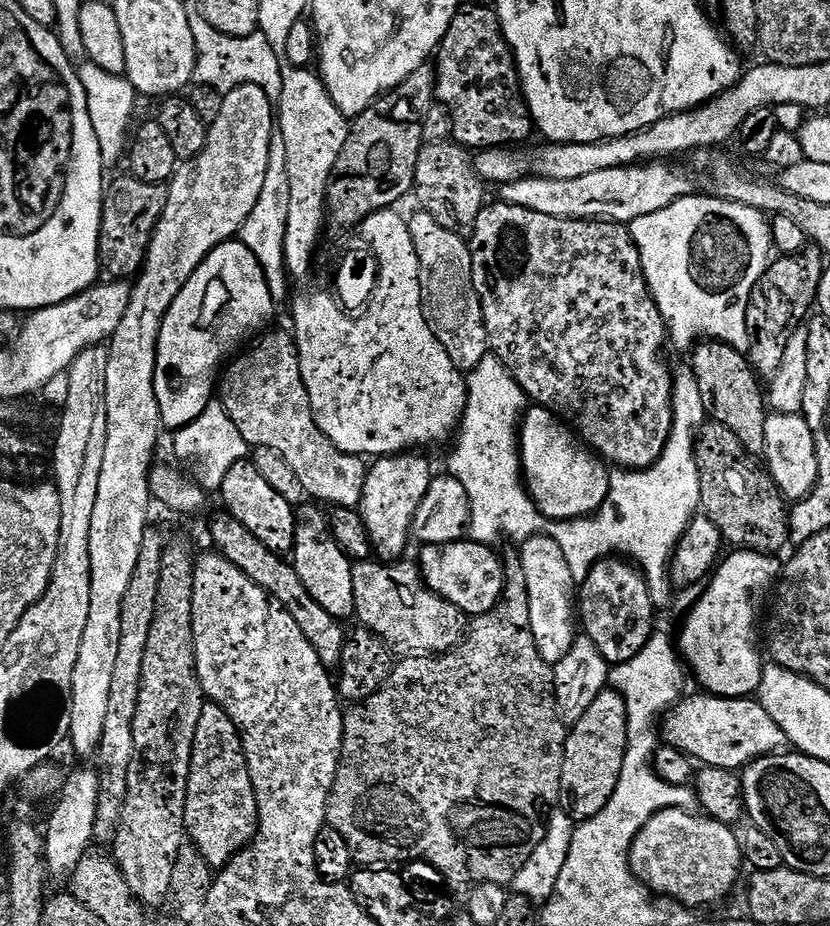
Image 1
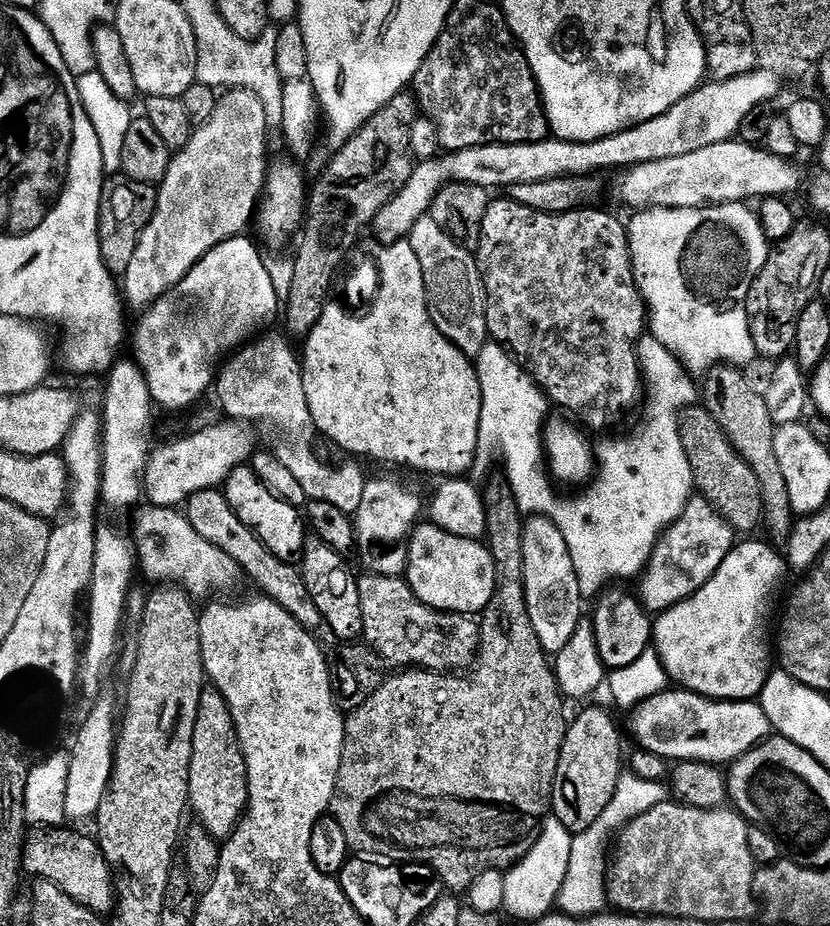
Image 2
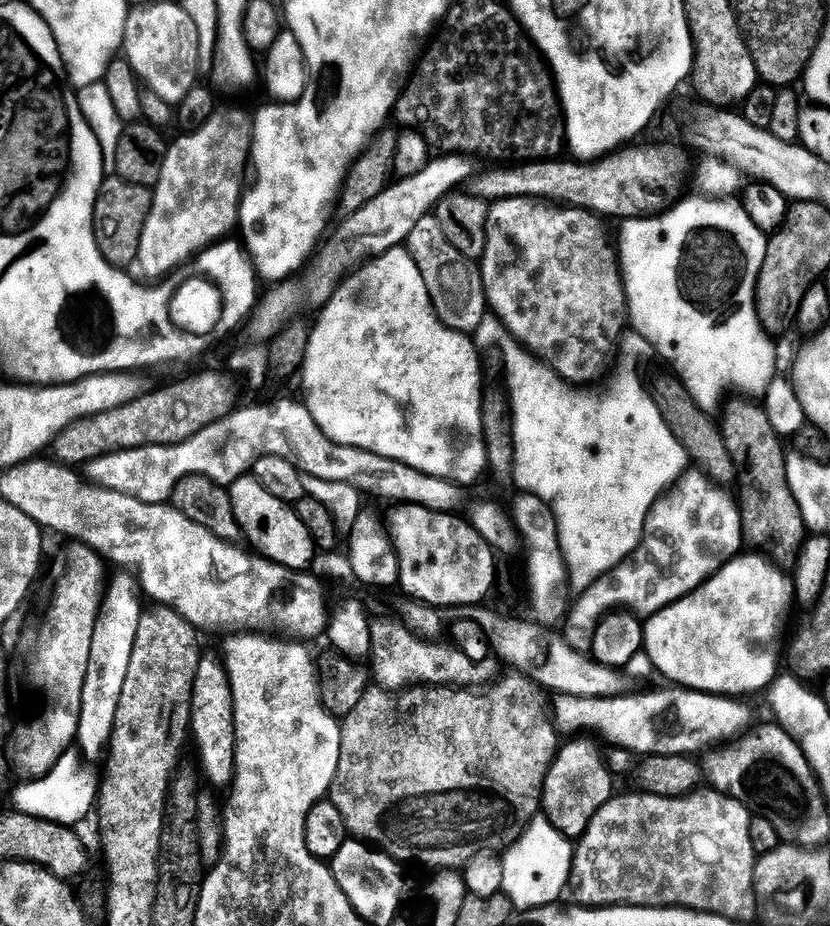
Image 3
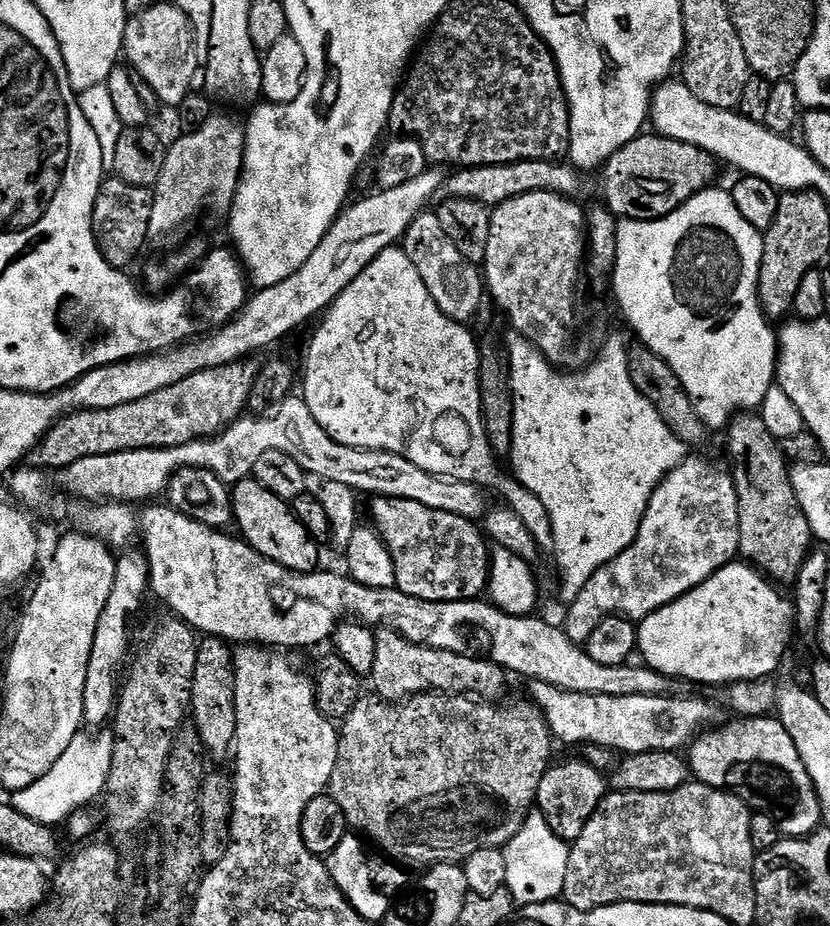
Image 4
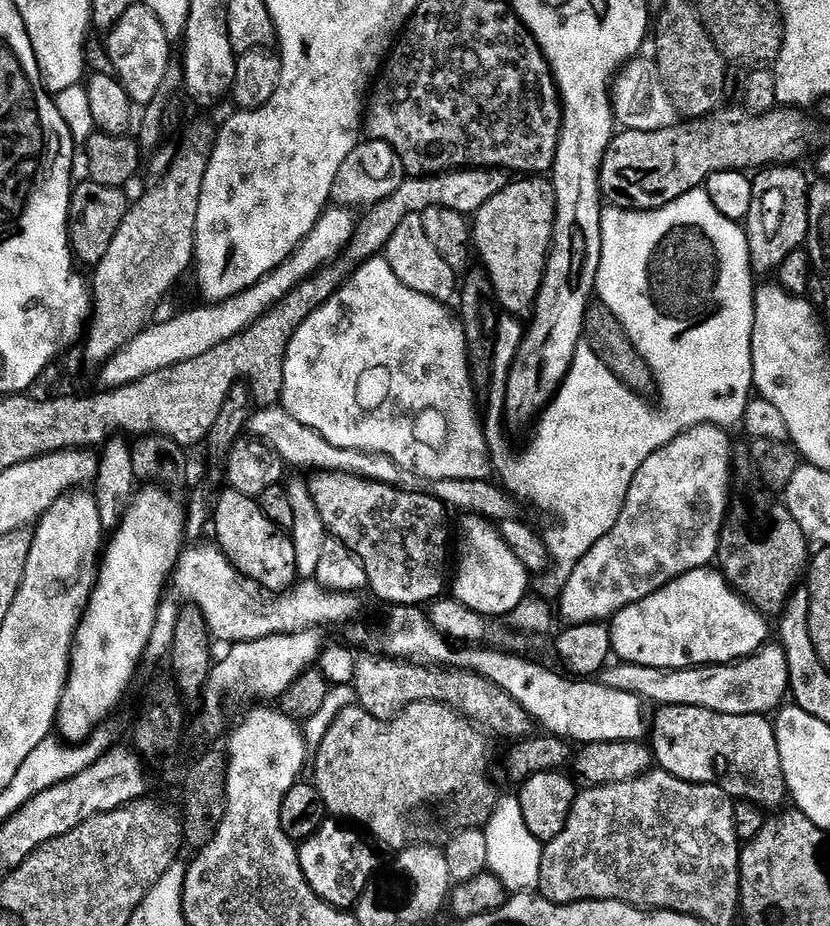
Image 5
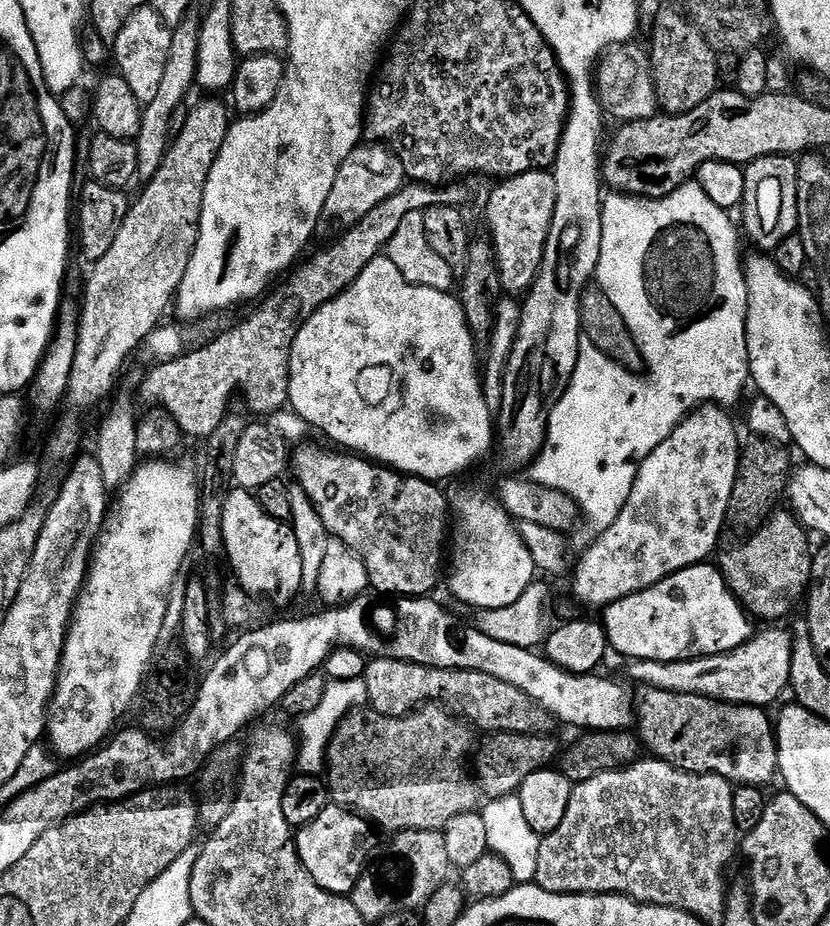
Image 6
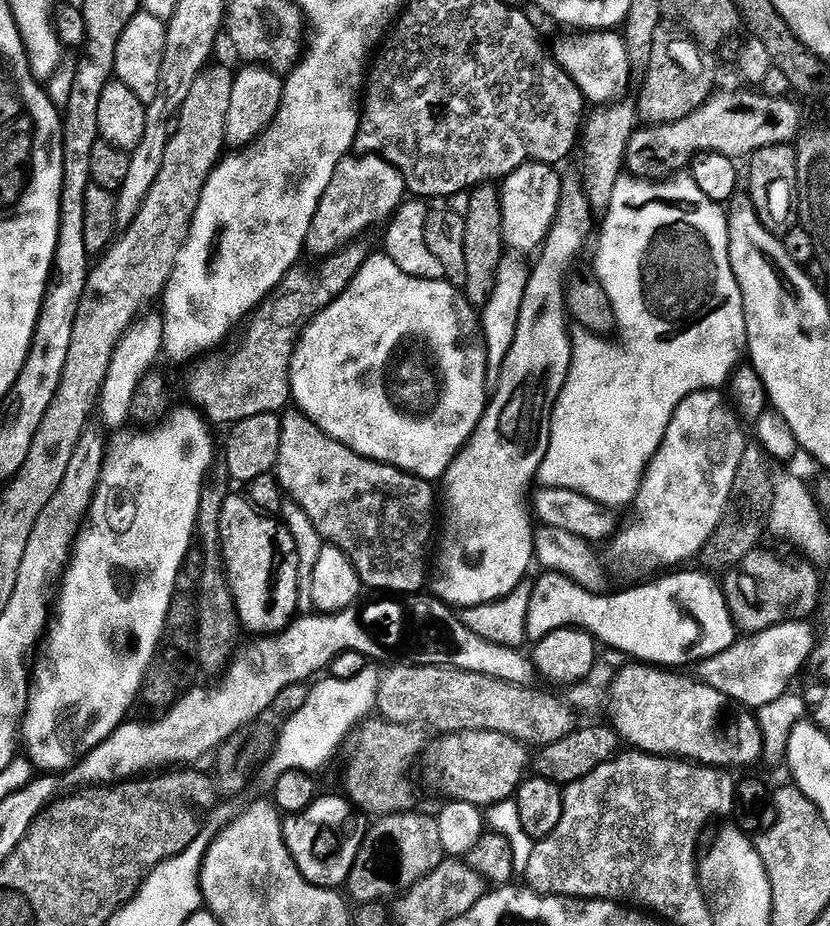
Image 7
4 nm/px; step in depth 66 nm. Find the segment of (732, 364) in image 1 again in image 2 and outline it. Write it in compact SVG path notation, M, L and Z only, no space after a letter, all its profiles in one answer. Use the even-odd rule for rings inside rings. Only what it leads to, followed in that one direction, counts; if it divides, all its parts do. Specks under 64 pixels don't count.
M721 364L709 370L703 377L704 384L702 380L702 404L717 420L718 426L722 426L736 453L754 470L754 478L758 478L758 486L764 495L763 527L768 527L773 541L784 542L792 534L794 513L786 490L786 478L782 478L782 466L778 466L778 454L774 454L778 425L770 418L763 391L759 387L756 389L740 372L743 371L731 364Z

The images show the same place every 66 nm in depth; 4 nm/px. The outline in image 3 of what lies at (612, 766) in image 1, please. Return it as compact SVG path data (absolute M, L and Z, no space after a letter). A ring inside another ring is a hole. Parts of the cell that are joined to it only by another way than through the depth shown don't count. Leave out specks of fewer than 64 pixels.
M572 738L556 753L544 787L543 815L563 836L579 838L590 826L594 814L612 799L612 772L592 738Z

